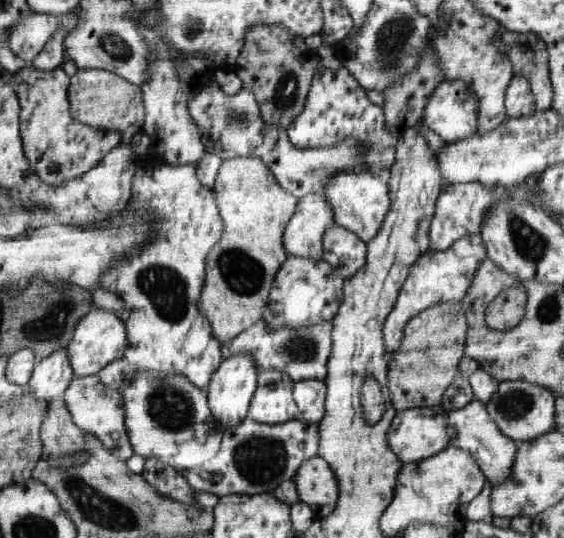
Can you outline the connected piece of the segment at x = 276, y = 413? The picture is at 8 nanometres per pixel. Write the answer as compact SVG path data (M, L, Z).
M283 372L258 373L258 387L247 417L269 425L295 420L299 409L294 399L294 385L294 379Z

